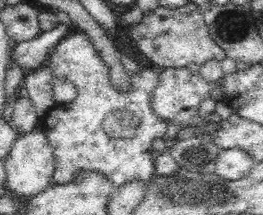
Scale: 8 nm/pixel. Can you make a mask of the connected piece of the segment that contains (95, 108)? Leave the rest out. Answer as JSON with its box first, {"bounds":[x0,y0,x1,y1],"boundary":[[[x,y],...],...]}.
{"bounds":[40,30,167,189],"boundary":[[[74,30],[63,38],[54,47],[46,64],[51,67],[56,79],[67,79],[77,87],[77,95],[73,101],[55,105],[40,120],[45,137],[54,151],[55,167],[50,185],[71,183],[77,179],[79,171],[95,171],[104,175],[114,185],[114,189],[133,179],[148,181],[153,177],[155,153],[151,142],[156,137],[165,139],[167,127],[167,121],[155,115],[150,106],[152,91],[161,83],[159,75],[149,67],[140,67],[139,73],[131,75],[129,90],[117,90],[112,85],[110,70],[105,60],[95,50],[91,38],[81,30]]]}

